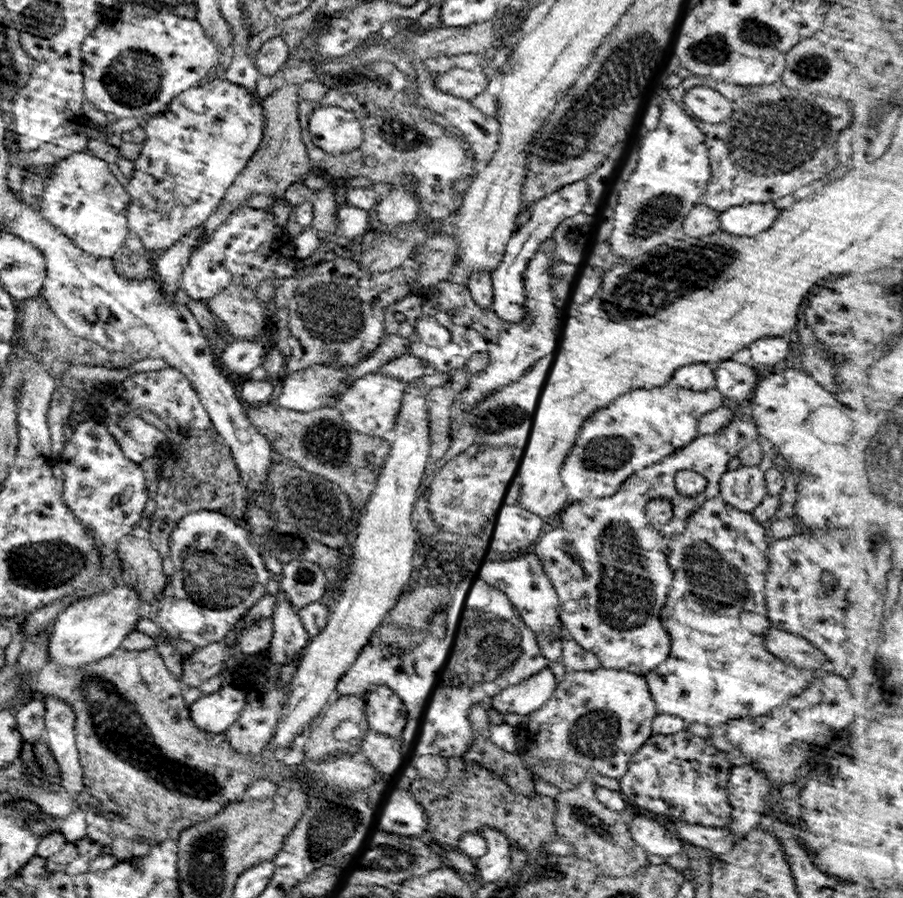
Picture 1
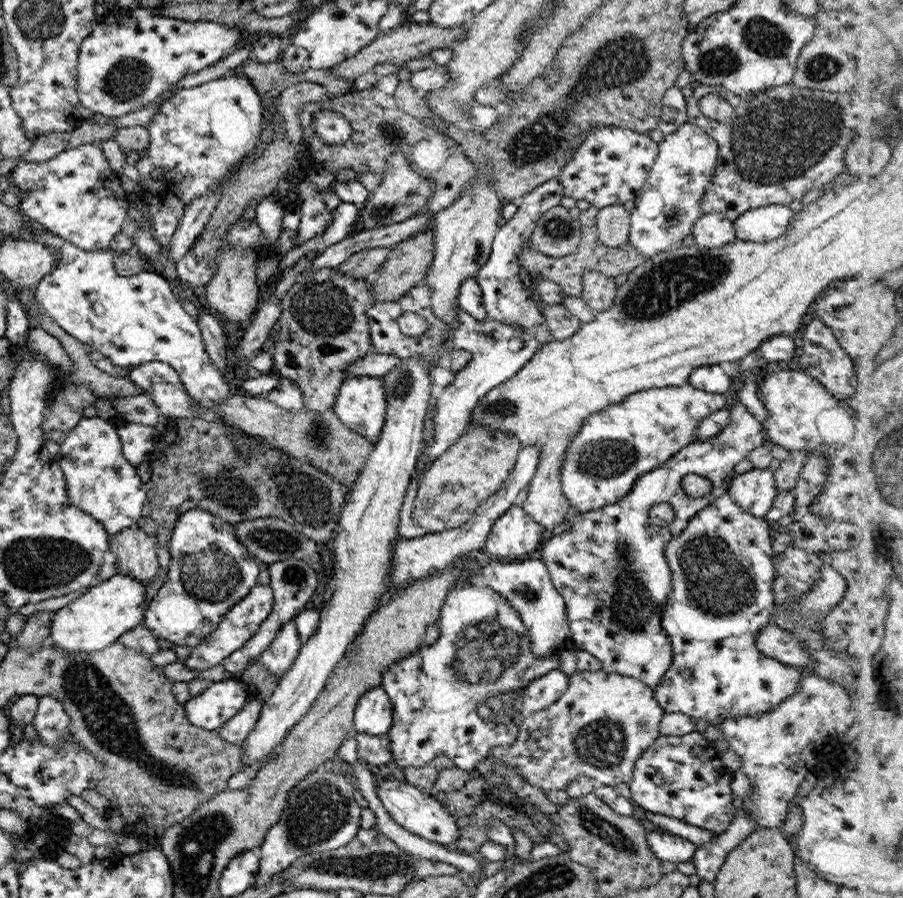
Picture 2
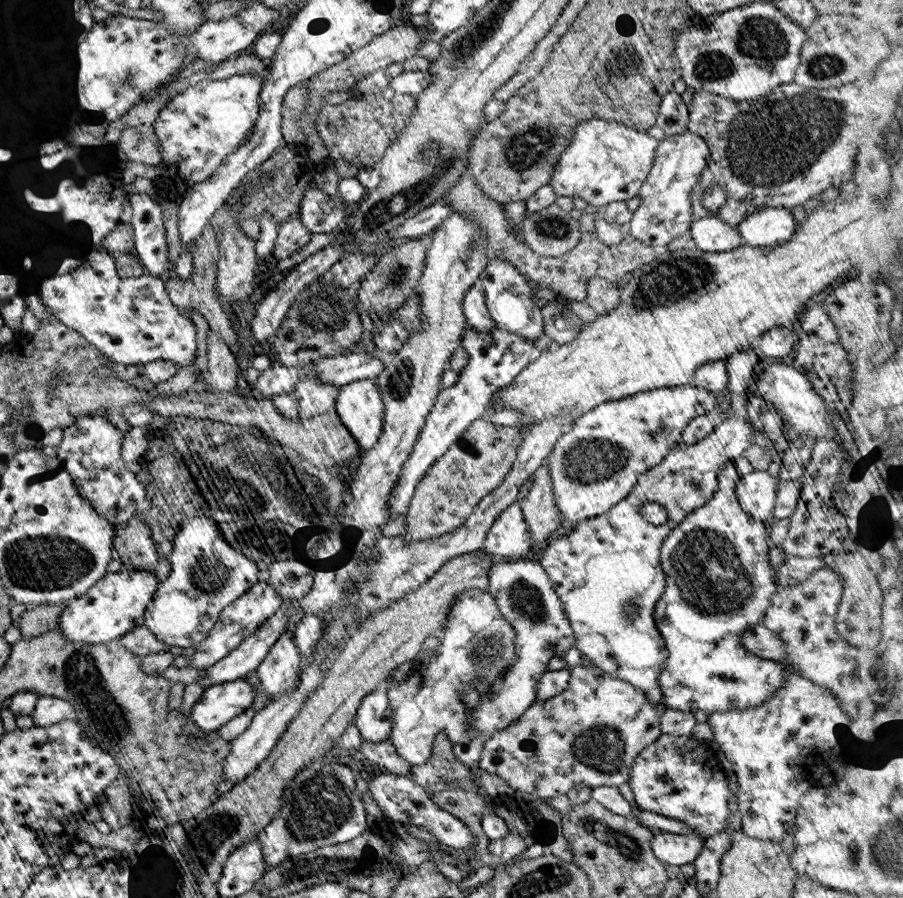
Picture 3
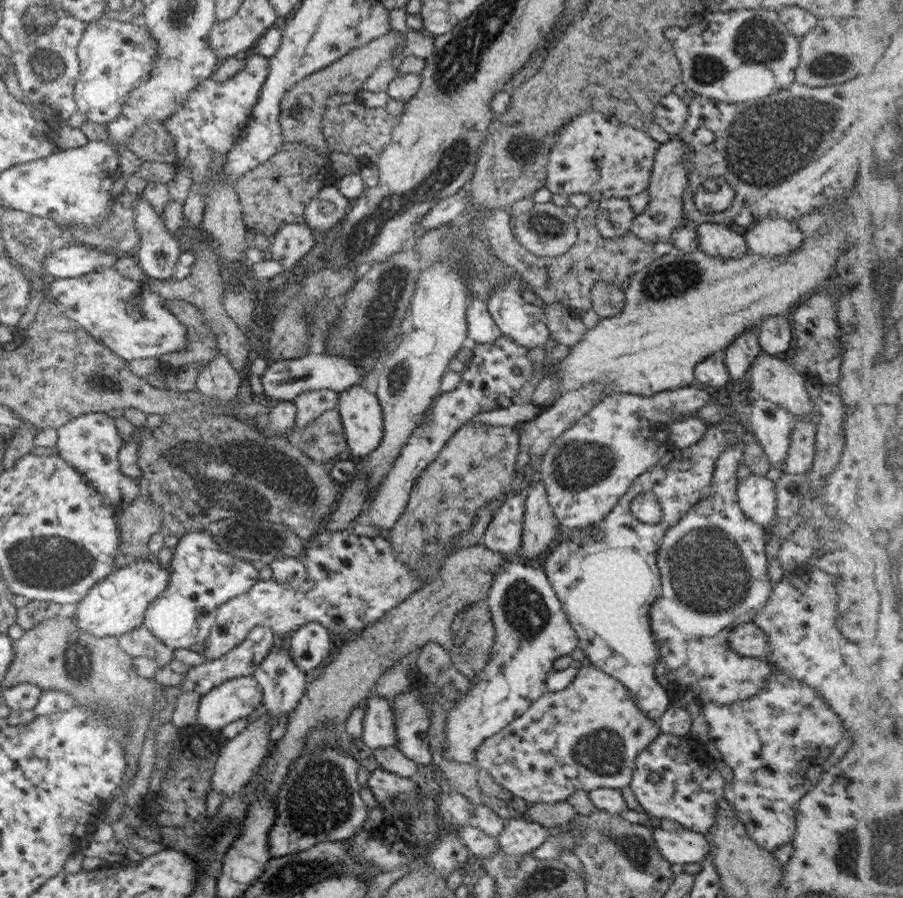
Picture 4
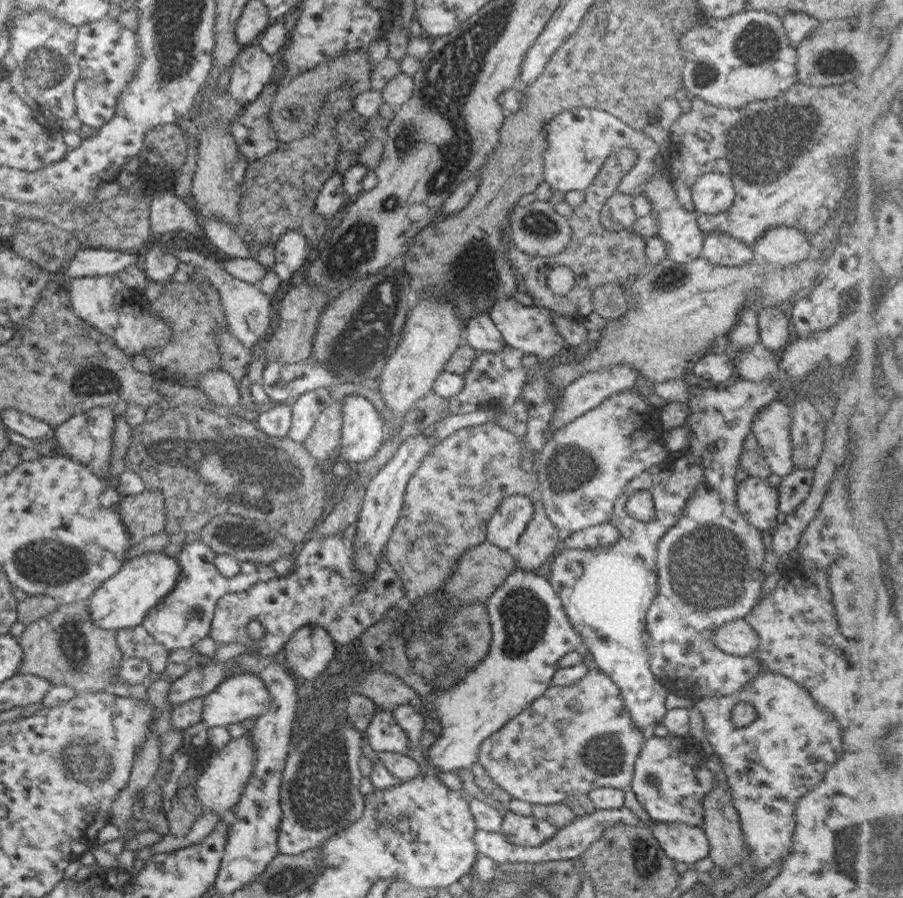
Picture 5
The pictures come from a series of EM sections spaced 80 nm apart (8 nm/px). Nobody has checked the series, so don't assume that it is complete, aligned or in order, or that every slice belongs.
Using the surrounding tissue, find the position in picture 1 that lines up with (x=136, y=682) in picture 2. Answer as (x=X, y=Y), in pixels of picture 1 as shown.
(x=144, y=685)

